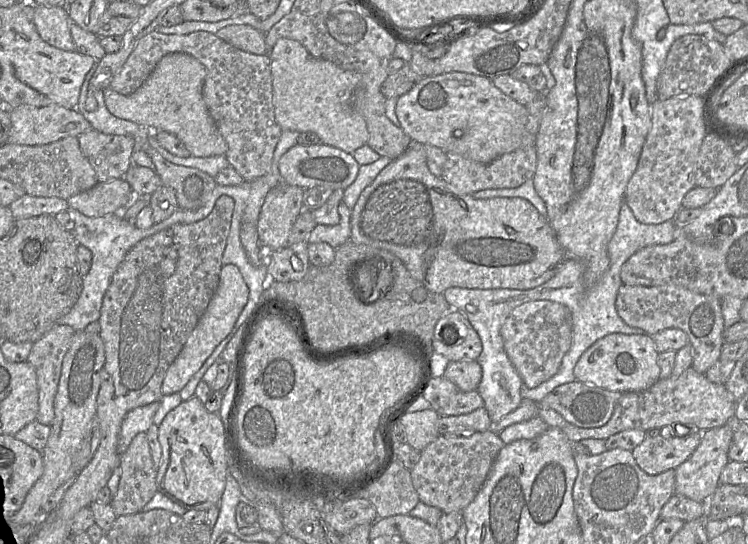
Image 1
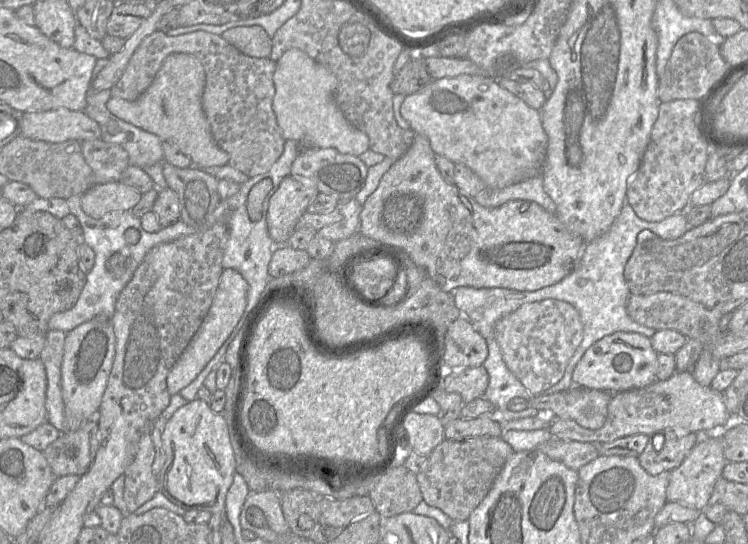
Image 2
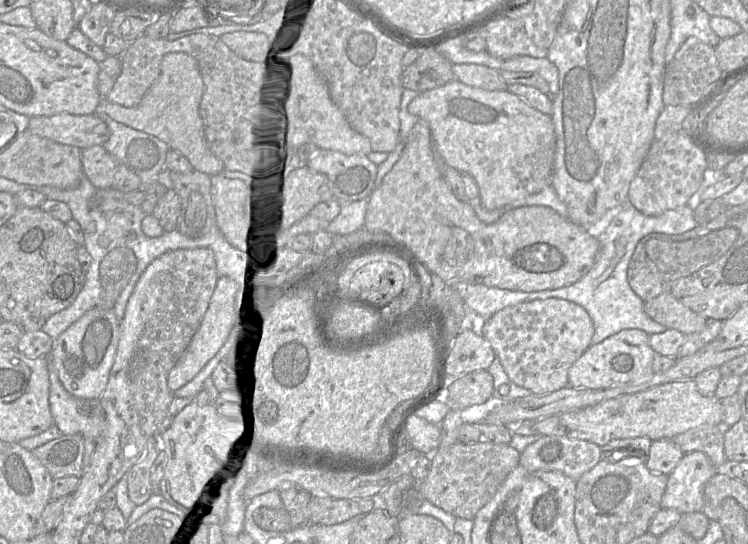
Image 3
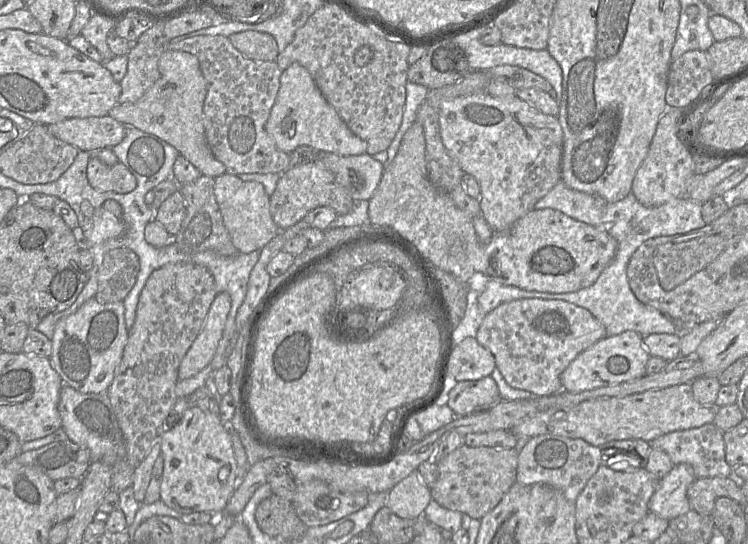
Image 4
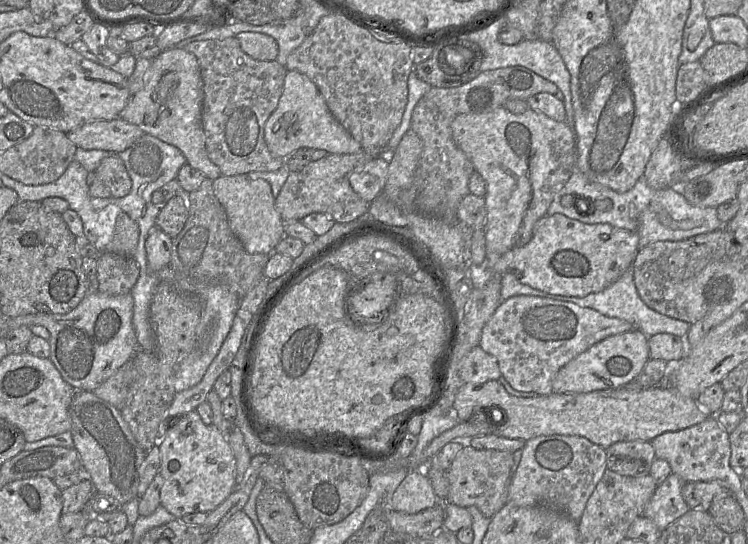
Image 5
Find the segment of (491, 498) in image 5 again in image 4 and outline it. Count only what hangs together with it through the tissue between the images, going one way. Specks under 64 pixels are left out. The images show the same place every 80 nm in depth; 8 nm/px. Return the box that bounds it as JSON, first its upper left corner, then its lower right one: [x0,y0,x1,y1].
[430,444,517,520]

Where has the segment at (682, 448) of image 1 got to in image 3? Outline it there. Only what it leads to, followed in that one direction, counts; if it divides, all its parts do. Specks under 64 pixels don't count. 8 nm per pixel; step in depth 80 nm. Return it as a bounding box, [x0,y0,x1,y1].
[644,438,684,475]

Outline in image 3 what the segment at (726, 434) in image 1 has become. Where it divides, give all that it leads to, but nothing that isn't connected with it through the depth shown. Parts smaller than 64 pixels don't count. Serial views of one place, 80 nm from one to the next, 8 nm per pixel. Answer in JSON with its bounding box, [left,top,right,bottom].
[661,453,718,514]

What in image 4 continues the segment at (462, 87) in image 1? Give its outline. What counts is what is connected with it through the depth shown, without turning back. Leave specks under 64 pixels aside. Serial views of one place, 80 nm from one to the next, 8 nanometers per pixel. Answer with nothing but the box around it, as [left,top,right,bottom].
[439,91,563,233]

